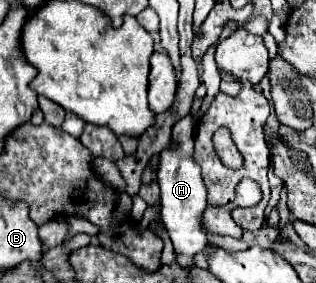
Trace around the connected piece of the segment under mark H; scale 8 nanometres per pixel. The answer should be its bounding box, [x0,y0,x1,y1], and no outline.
[158,116,208,266]

